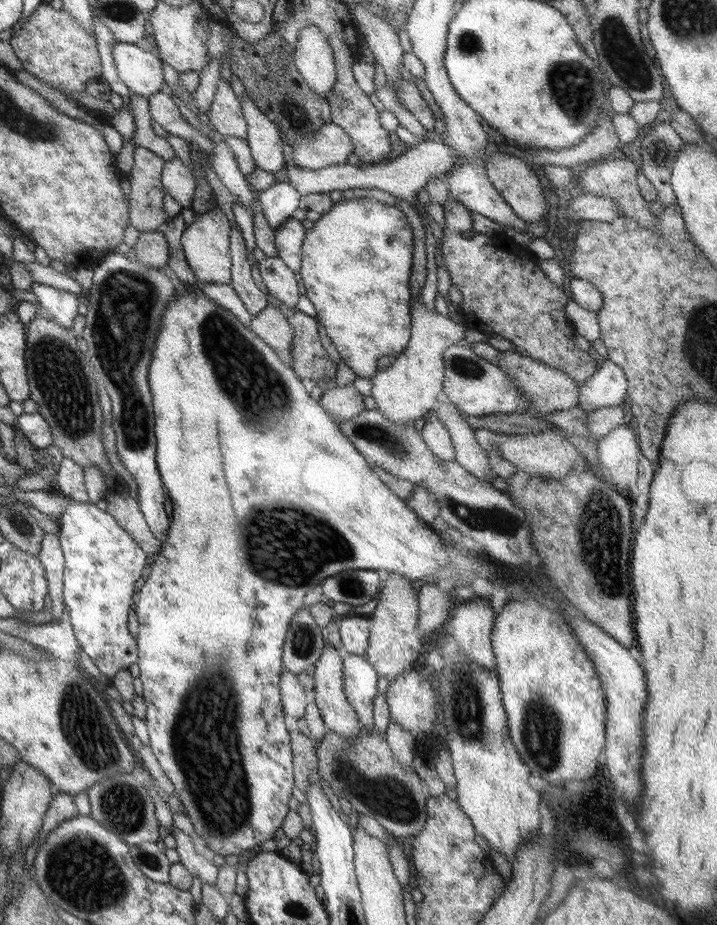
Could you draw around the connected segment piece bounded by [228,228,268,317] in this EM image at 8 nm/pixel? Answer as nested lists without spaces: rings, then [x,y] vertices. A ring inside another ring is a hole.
[[[230,228],[229,230],[229,253],[230,265],[230,288],[241,299],[247,312],[253,317],[257,316],[268,304],[266,294],[261,293],[251,278],[250,268],[247,261],[247,251],[244,248],[244,239],[241,232]]]

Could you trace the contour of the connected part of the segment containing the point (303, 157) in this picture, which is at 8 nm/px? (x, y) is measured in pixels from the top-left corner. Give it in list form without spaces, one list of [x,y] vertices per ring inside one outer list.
[[[331,122],[325,123],[309,140],[296,140],[292,147],[291,164],[299,168],[319,170],[343,164],[352,153],[349,135]]]

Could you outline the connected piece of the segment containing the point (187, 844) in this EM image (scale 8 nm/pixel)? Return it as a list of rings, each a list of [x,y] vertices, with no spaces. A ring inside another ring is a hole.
[[[172,826],[173,839],[175,839],[175,850],[180,863],[190,872],[191,876],[198,878],[201,884],[214,884],[216,870],[218,869],[210,860],[204,859],[197,853],[191,843],[189,836],[186,836],[179,828]]]

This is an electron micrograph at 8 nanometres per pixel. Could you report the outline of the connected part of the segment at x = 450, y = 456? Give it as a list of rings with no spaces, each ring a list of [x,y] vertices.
[[[435,409],[429,410],[424,418],[423,428],[420,430],[421,438],[430,448],[430,451],[443,462],[454,460],[454,452],[450,434],[441,420],[435,418]]]

